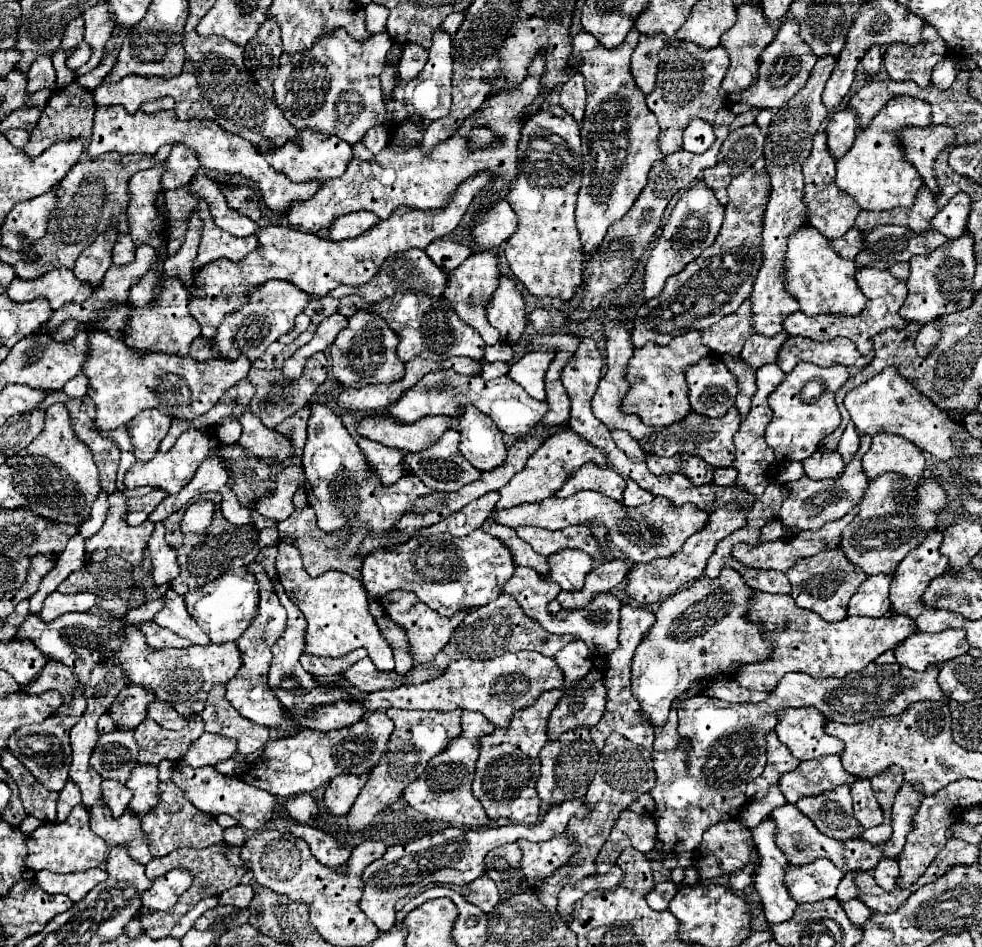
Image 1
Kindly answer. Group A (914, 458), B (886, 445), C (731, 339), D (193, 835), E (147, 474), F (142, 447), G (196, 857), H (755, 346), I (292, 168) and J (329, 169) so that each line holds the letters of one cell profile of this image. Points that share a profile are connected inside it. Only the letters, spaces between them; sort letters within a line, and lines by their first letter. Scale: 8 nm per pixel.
A B
C
D
E
F
G
H
I J

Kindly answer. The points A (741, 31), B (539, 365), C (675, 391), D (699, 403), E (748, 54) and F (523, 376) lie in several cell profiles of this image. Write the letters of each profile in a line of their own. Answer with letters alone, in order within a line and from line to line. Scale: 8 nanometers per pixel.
A E
B F
C
D

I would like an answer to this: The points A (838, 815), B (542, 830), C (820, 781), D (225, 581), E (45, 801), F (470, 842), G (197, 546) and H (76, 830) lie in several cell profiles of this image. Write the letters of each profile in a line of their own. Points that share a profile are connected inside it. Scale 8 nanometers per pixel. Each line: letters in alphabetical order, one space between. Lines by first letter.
A
B F
C
D
E
G
H

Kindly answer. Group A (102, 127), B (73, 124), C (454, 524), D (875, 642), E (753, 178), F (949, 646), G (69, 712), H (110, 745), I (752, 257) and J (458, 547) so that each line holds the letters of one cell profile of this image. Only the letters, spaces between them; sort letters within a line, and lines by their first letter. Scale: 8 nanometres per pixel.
A
B
C
D
E I
F
G
H
J

